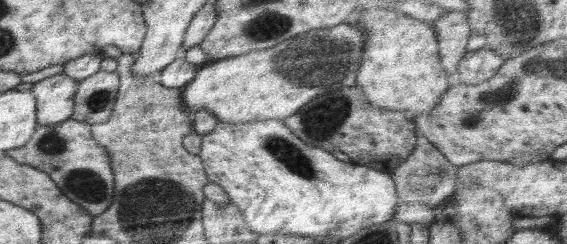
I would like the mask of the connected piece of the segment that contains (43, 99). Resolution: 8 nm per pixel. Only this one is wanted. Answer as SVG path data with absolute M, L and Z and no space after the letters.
M61 74L33 84L30 92L36 99L38 126L58 124L71 118L77 83L77 80Z

